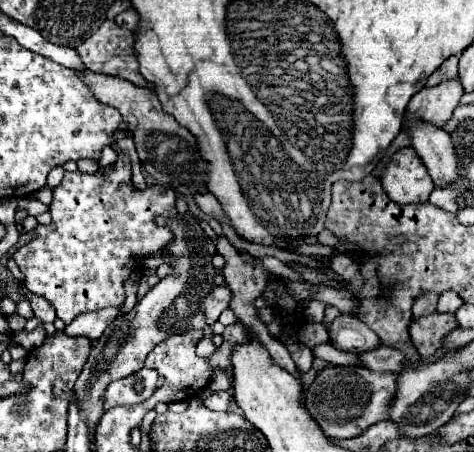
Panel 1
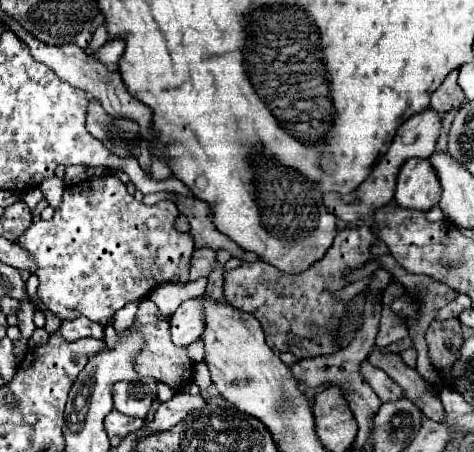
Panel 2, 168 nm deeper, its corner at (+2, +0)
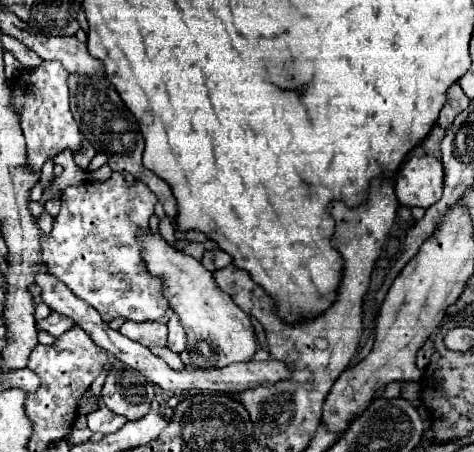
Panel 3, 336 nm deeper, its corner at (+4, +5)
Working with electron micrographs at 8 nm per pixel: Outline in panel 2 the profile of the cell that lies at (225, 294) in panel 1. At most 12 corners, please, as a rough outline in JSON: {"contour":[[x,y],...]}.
{"contour":[[202,299],[184,301],[170,317],[174,345],[202,335]]}

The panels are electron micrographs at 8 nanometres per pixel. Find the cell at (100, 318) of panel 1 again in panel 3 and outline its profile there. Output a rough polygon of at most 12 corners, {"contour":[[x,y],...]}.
{"contour":[[52,312],[36,322],[40,330],[52,336],[62,336],[72,330],[76,322],[68,316]]}

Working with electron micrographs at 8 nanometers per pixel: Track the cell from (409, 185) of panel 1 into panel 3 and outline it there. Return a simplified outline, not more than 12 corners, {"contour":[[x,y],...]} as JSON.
{"contour":[[408,156],[396,174],[402,206],[430,208],[442,196],[442,164]]}

